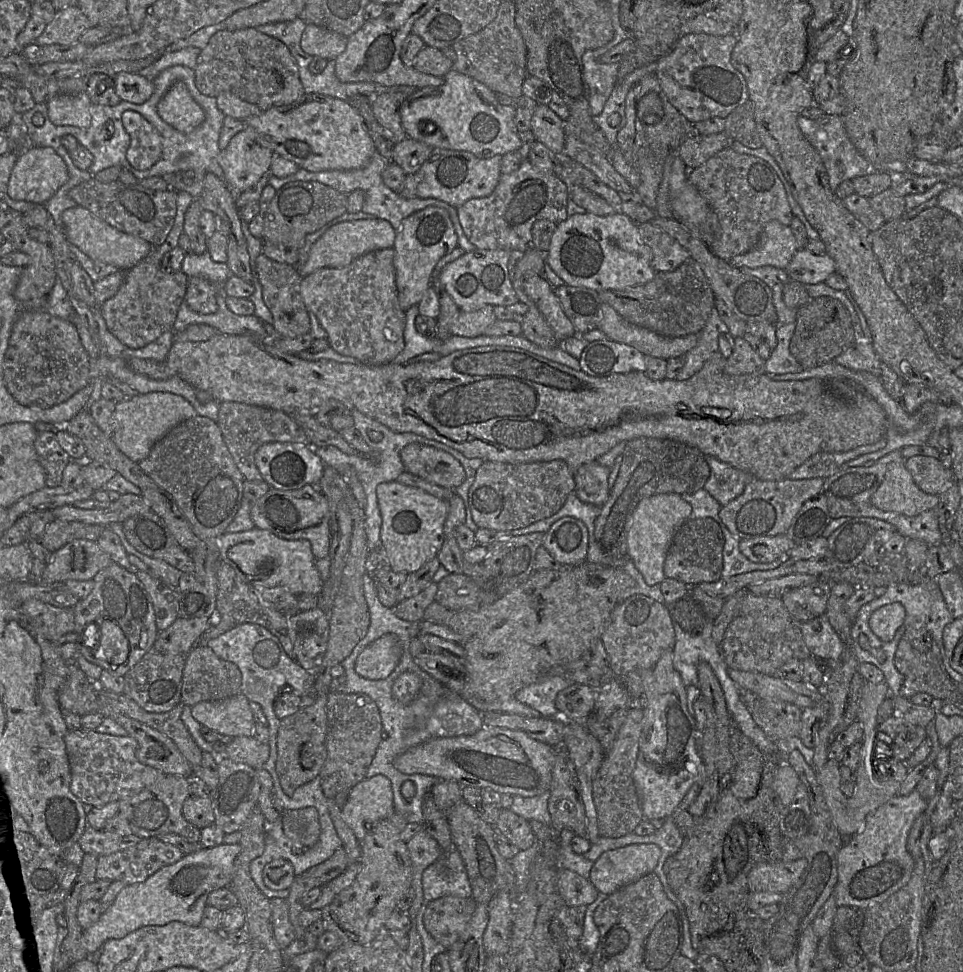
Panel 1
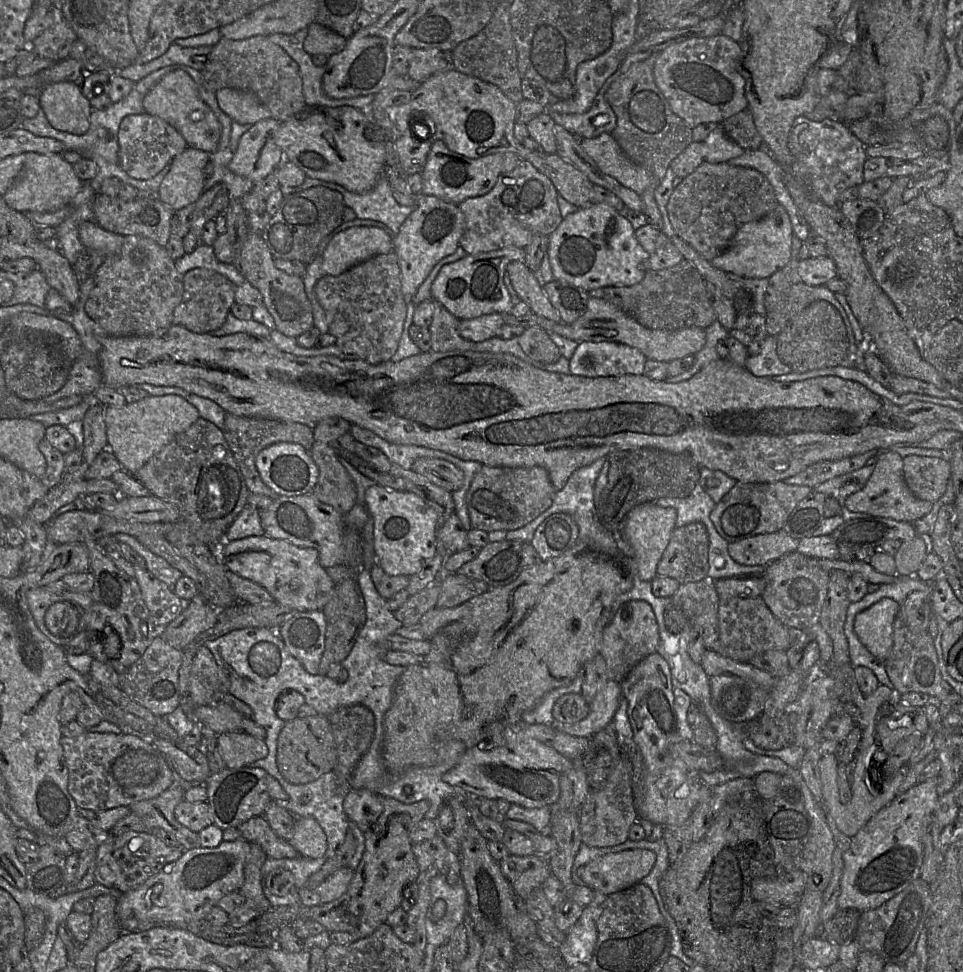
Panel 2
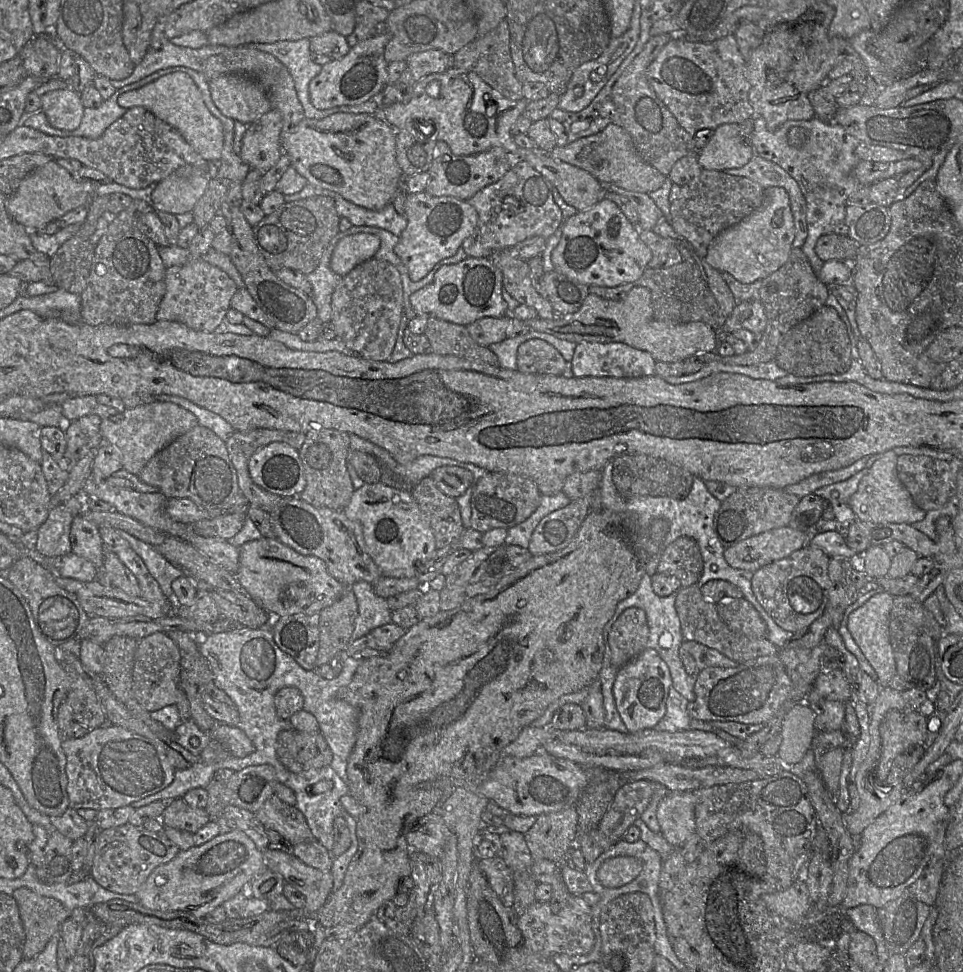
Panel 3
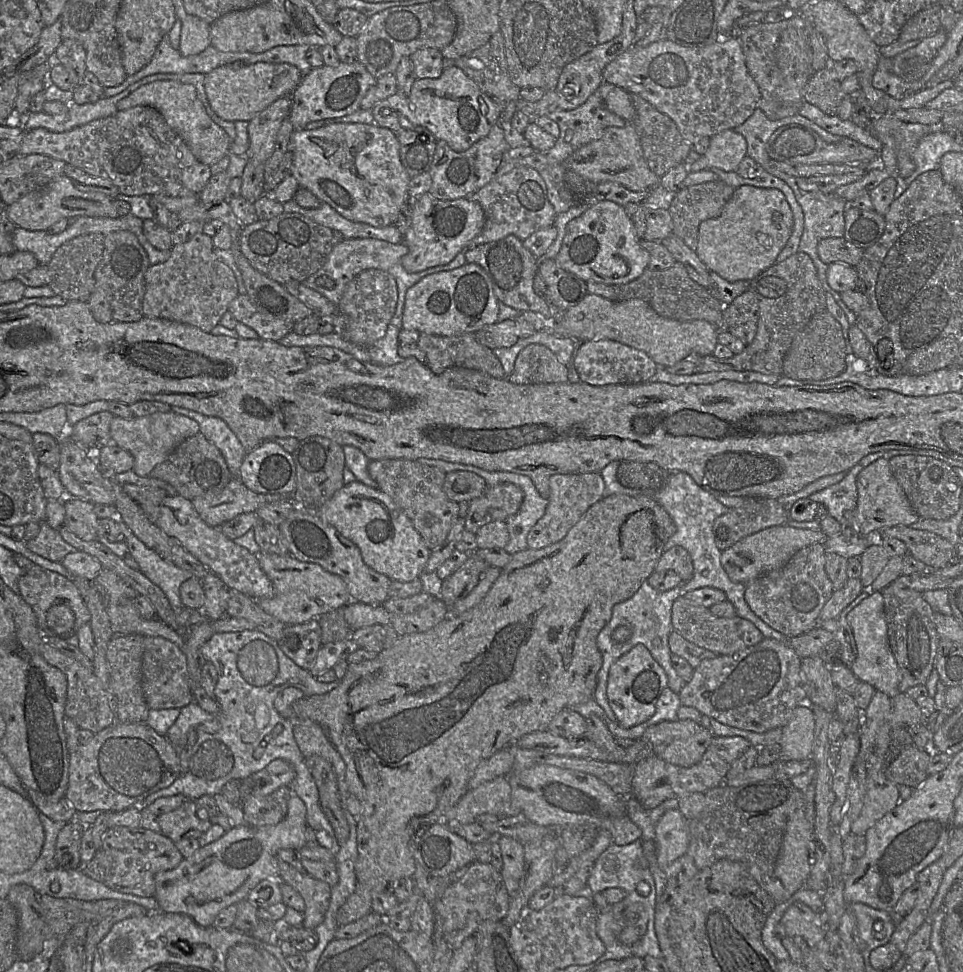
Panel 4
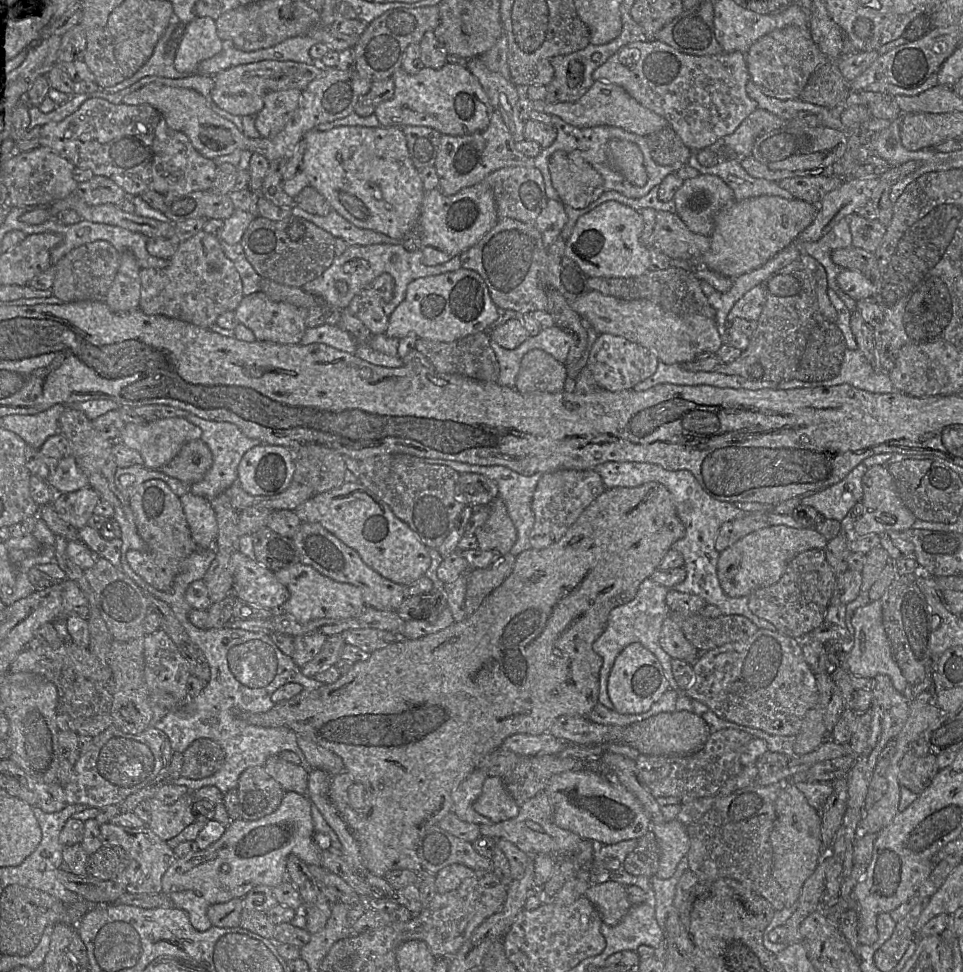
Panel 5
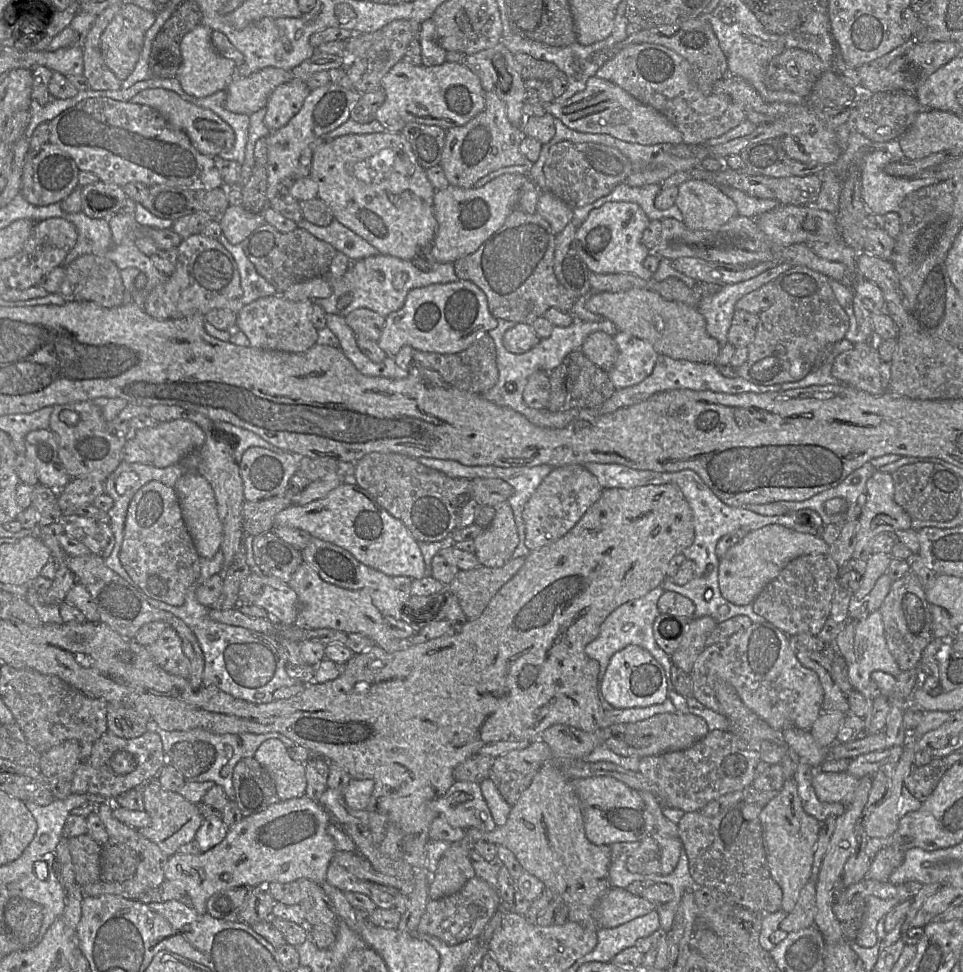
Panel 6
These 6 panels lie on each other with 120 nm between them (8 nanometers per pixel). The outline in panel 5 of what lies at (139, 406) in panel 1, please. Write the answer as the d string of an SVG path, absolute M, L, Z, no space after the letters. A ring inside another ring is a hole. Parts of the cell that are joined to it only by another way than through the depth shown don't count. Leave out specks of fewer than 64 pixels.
M172 417L148 421L143 424L126 423L119 440L129 448L138 451L144 459L144 466L159 469L171 461L188 442L201 439L203 431L185 418Z

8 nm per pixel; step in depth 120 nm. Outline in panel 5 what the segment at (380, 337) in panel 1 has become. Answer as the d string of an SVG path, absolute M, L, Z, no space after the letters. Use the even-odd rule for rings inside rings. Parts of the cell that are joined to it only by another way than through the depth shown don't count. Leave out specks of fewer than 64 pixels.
M383 273L357 294L345 310L358 318L372 335L383 335L389 322L384 308L393 298L394 286L393 277Z

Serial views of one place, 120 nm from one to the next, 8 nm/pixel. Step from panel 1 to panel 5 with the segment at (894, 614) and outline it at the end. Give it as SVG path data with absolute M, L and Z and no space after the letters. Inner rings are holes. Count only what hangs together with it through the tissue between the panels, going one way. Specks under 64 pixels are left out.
M870 601L867 605L858 608L852 616L851 623L854 629L854 641L846 659L848 672L863 678L874 678L879 674L886 675L890 678L894 688L904 693L908 683L892 656L890 643L883 626L881 601Z

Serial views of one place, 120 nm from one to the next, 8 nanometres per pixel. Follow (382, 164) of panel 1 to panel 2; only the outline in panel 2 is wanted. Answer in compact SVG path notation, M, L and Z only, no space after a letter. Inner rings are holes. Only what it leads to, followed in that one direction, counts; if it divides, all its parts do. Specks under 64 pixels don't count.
M384 173L379 177L376 184L364 193L350 192L333 182L309 177L305 177L300 186L292 188L279 186L279 190L285 196L318 185L339 192L343 196L345 207L353 209L356 218L383 223L393 237L398 234L402 223L414 211L414 207L402 206L396 202Z

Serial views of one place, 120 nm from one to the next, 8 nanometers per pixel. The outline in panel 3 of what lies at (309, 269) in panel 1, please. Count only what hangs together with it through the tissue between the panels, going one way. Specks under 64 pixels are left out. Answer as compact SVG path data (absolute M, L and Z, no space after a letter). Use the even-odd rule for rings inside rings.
M358 233L346 236L332 251L330 269L343 277L358 264L372 259L379 246L380 239L372 234Z

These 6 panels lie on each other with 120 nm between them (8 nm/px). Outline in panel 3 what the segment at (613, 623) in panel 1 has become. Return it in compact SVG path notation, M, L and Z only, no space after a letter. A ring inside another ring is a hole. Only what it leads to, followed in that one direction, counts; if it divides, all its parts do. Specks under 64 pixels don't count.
M630 607L624 610L608 634L611 662L621 668L646 648L649 627L644 610Z

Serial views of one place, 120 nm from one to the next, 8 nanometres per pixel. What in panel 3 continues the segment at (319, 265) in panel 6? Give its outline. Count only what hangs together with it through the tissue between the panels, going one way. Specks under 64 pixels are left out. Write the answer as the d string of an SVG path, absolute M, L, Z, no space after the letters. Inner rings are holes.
M312 196L283 203L252 226L253 241L266 265L273 271L289 268L308 275L319 265L332 238L339 232L339 215L328 196Z

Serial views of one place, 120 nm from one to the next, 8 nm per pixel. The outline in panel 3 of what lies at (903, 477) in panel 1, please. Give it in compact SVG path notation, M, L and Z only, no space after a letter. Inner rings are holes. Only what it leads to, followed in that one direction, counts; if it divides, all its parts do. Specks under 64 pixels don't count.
M894 450L882 453L860 480L857 491L849 500L849 505L856 514L857 520L873 523L913 524L925 518L927 512L915 504L909 491L898 477L897 458L898 455Z

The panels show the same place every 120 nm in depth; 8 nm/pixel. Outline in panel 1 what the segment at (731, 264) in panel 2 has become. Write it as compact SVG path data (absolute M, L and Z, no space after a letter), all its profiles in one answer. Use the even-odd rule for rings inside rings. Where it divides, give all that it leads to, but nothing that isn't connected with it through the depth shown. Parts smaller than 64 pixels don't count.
M771 220L765 225L758 244L750 251L732 257L729 262L735 267L769 265L785 270L797 250L791 227Z

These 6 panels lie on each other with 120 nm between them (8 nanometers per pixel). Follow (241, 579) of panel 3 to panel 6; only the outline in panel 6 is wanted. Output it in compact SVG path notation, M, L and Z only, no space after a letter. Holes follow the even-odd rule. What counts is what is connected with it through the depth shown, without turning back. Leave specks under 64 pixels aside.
M302 562L295 570L288 585L295 591L299 600L295 626L304 629L328 628L348 633L360 633L389 653L405 649L405 639L399 639L391 633L383 615L373 605L367 590L348 590L327 583L305 562Z

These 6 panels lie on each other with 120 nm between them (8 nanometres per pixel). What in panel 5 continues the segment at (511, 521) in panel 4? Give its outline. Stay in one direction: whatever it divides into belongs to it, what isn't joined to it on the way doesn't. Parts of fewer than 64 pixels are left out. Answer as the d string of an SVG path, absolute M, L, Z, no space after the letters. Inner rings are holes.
M424 459L427 464L431 465L443 465L452 468L458 473L477 473L485 475L486 477L496 481L498 485L498 497L500 497L506 504L508 514L517 530L517 540L511 550L510 554L513 556L519 555L521 552L531 548L529 535L533 528L535 517L531 508L532 498L542 473L535 473L530 476L522 475L506 466L492 465L470 465L467 463L444 460L444 459Z

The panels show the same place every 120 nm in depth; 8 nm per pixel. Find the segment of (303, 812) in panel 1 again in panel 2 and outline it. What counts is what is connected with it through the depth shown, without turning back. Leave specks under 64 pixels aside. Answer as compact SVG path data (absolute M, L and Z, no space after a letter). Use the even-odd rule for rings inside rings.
M312 817L295 818L293 835L288 843L305 858L321 858L326 850L325 834Z

